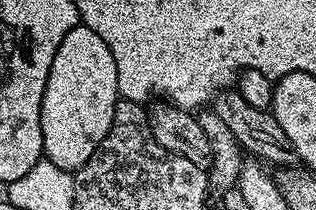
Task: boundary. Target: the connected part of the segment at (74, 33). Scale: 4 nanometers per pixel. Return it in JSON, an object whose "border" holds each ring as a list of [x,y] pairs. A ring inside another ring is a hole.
{"border":[[[78,25],[63,37],[59,49],[55,49],[55,61],[51,61],[51,73],[47,77],[47,89],[43,93],[41,106],[41,124],[43,125],[44,158],[59,169],[77,172],[87,161],[91,153],[99,149],[99,141],[107,137],[113,124],[113,110],[119,102],[117,90],[117,62],[111,57],[111,49],[95,29]]]}

